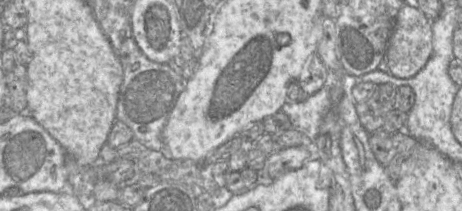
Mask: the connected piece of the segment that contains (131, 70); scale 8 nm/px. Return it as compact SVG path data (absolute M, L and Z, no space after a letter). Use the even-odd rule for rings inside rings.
M134 38L125 41L119 57L123 67L123 81L118 95L116 120L124 122L132 130L133 140L141 142L149 149L165 153L162 131L186 87L187 80L170 64L148 59Z

